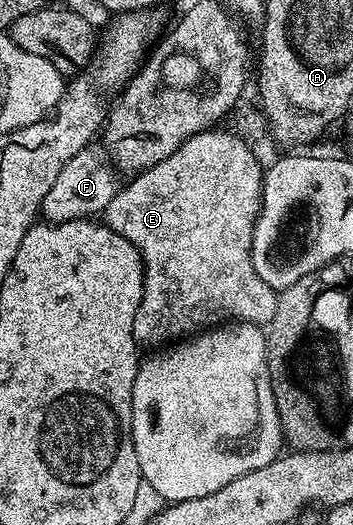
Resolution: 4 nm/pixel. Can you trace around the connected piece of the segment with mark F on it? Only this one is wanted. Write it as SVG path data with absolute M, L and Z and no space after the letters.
M90 146L79 150L63 170L59 170L59 178L55 178L55 186L47 190L47 198L43 198L40 215L46 221L62 224L65 220L83 220L104 213L107 202L115 198L119 187L118 173L115 171L104 147Z

